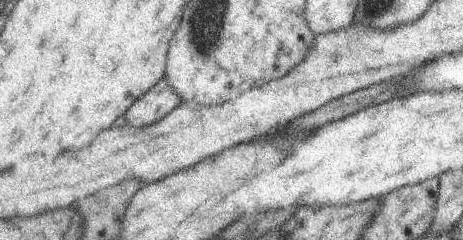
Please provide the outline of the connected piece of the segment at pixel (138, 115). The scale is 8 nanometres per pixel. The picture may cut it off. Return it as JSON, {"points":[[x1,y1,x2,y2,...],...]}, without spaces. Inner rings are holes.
{"points":[[165,78,151,92,142,96,125,115,128,125,137,128,151,126,163,120,183,104,180,96,168,85]]}

